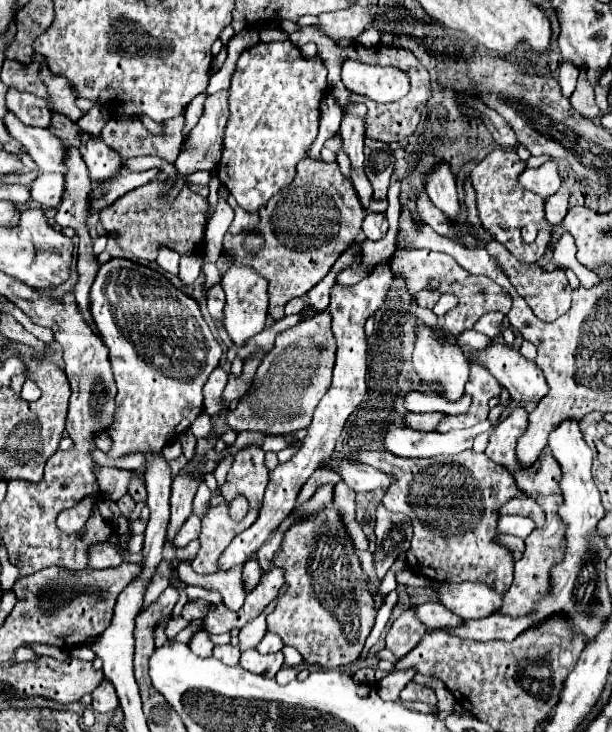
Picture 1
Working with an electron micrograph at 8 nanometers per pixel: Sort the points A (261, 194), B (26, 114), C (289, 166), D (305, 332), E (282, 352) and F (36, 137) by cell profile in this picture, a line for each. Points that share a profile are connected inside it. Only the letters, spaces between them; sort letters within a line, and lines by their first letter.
A C
B
D E
F

